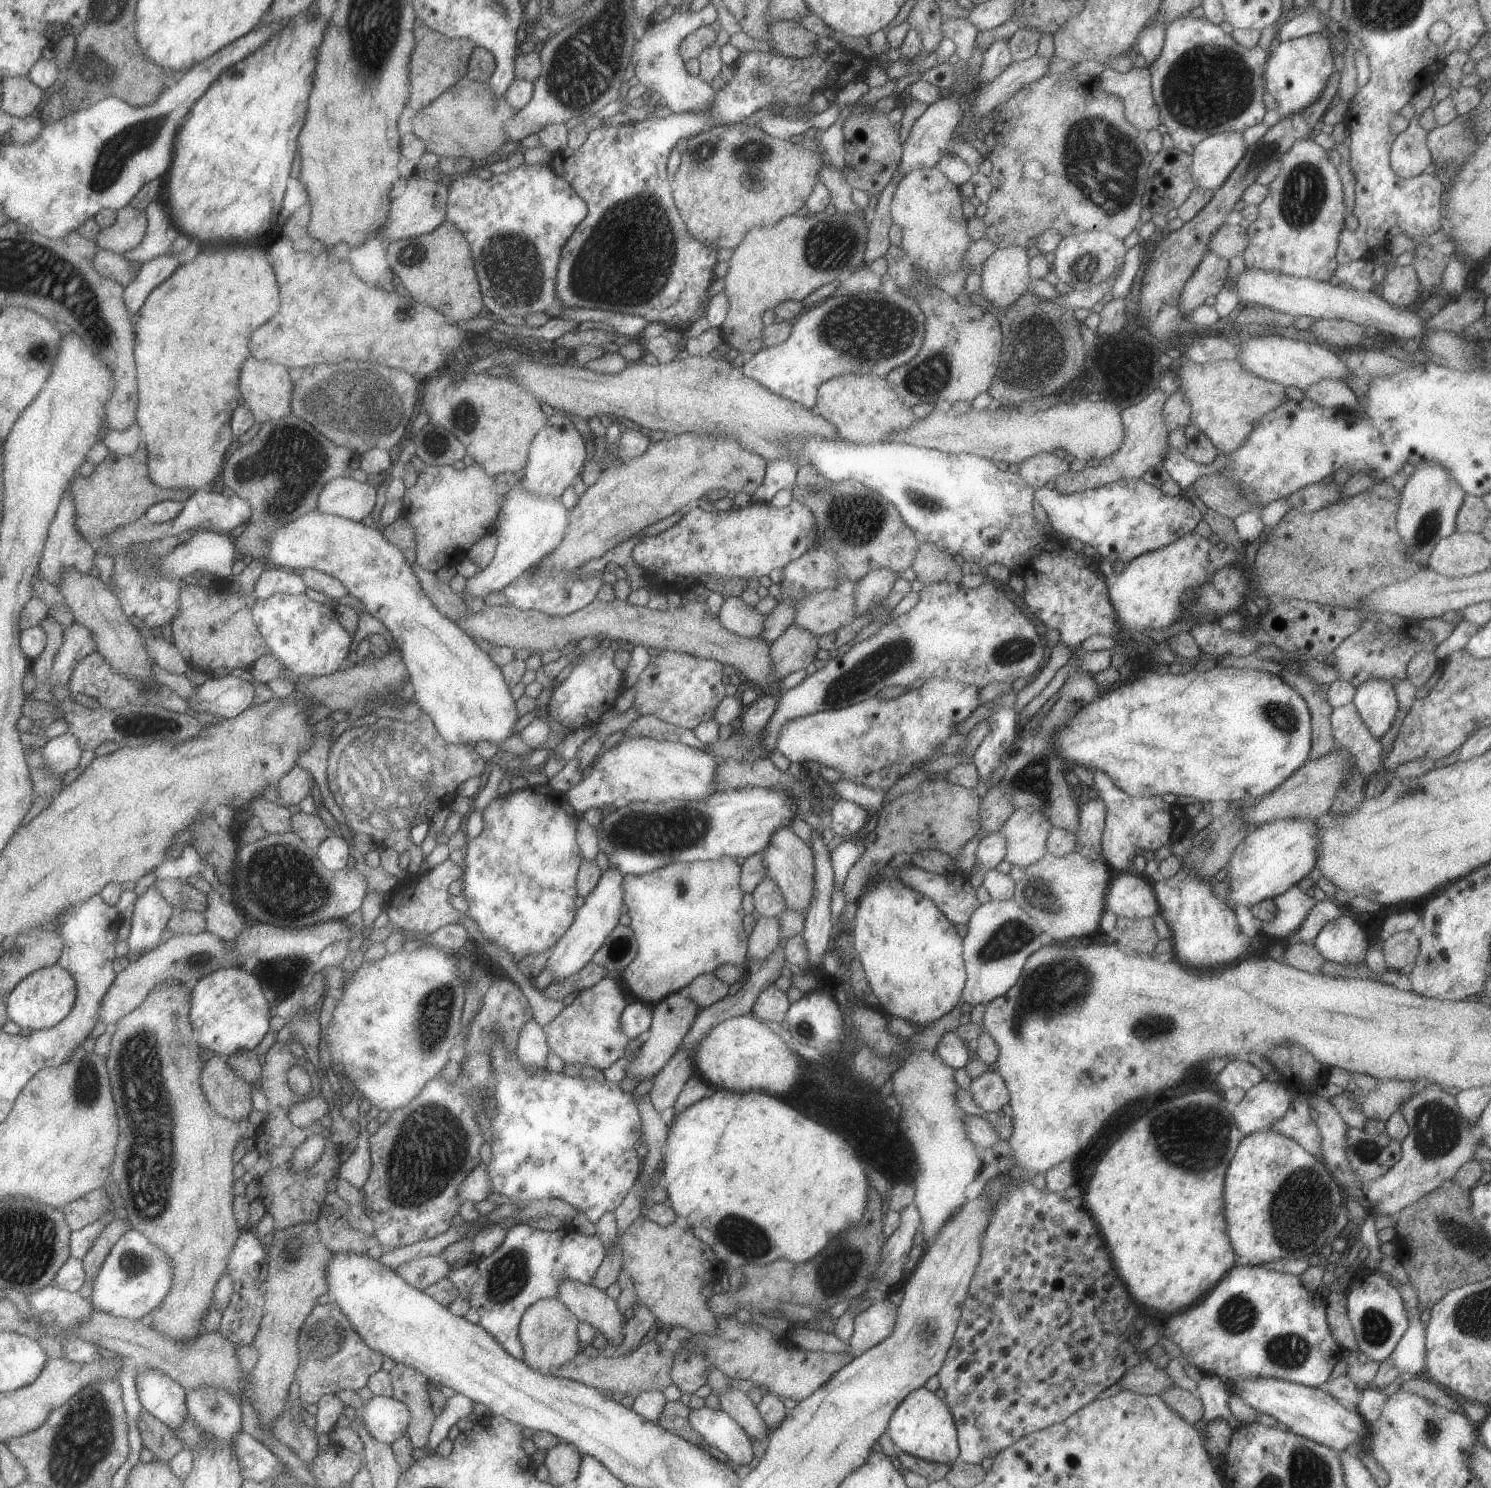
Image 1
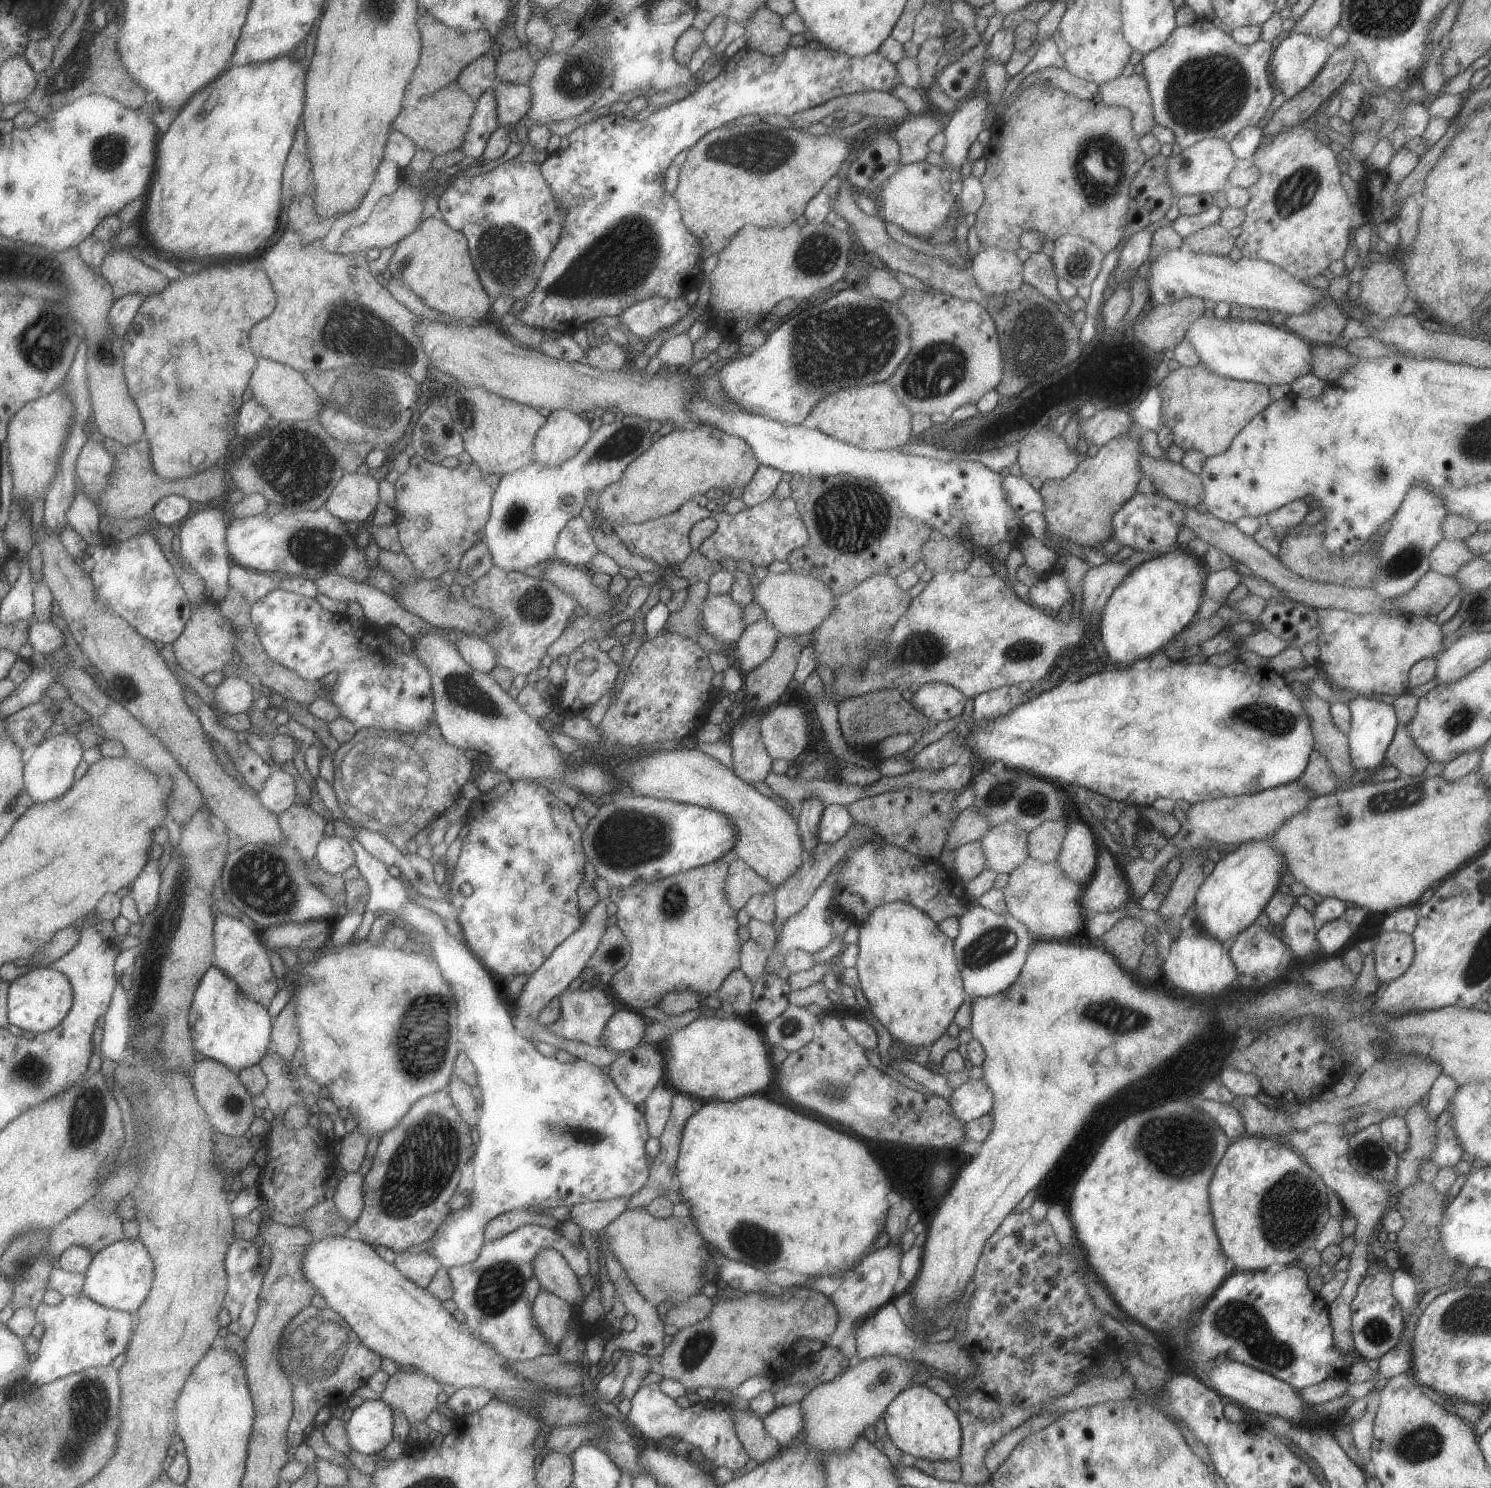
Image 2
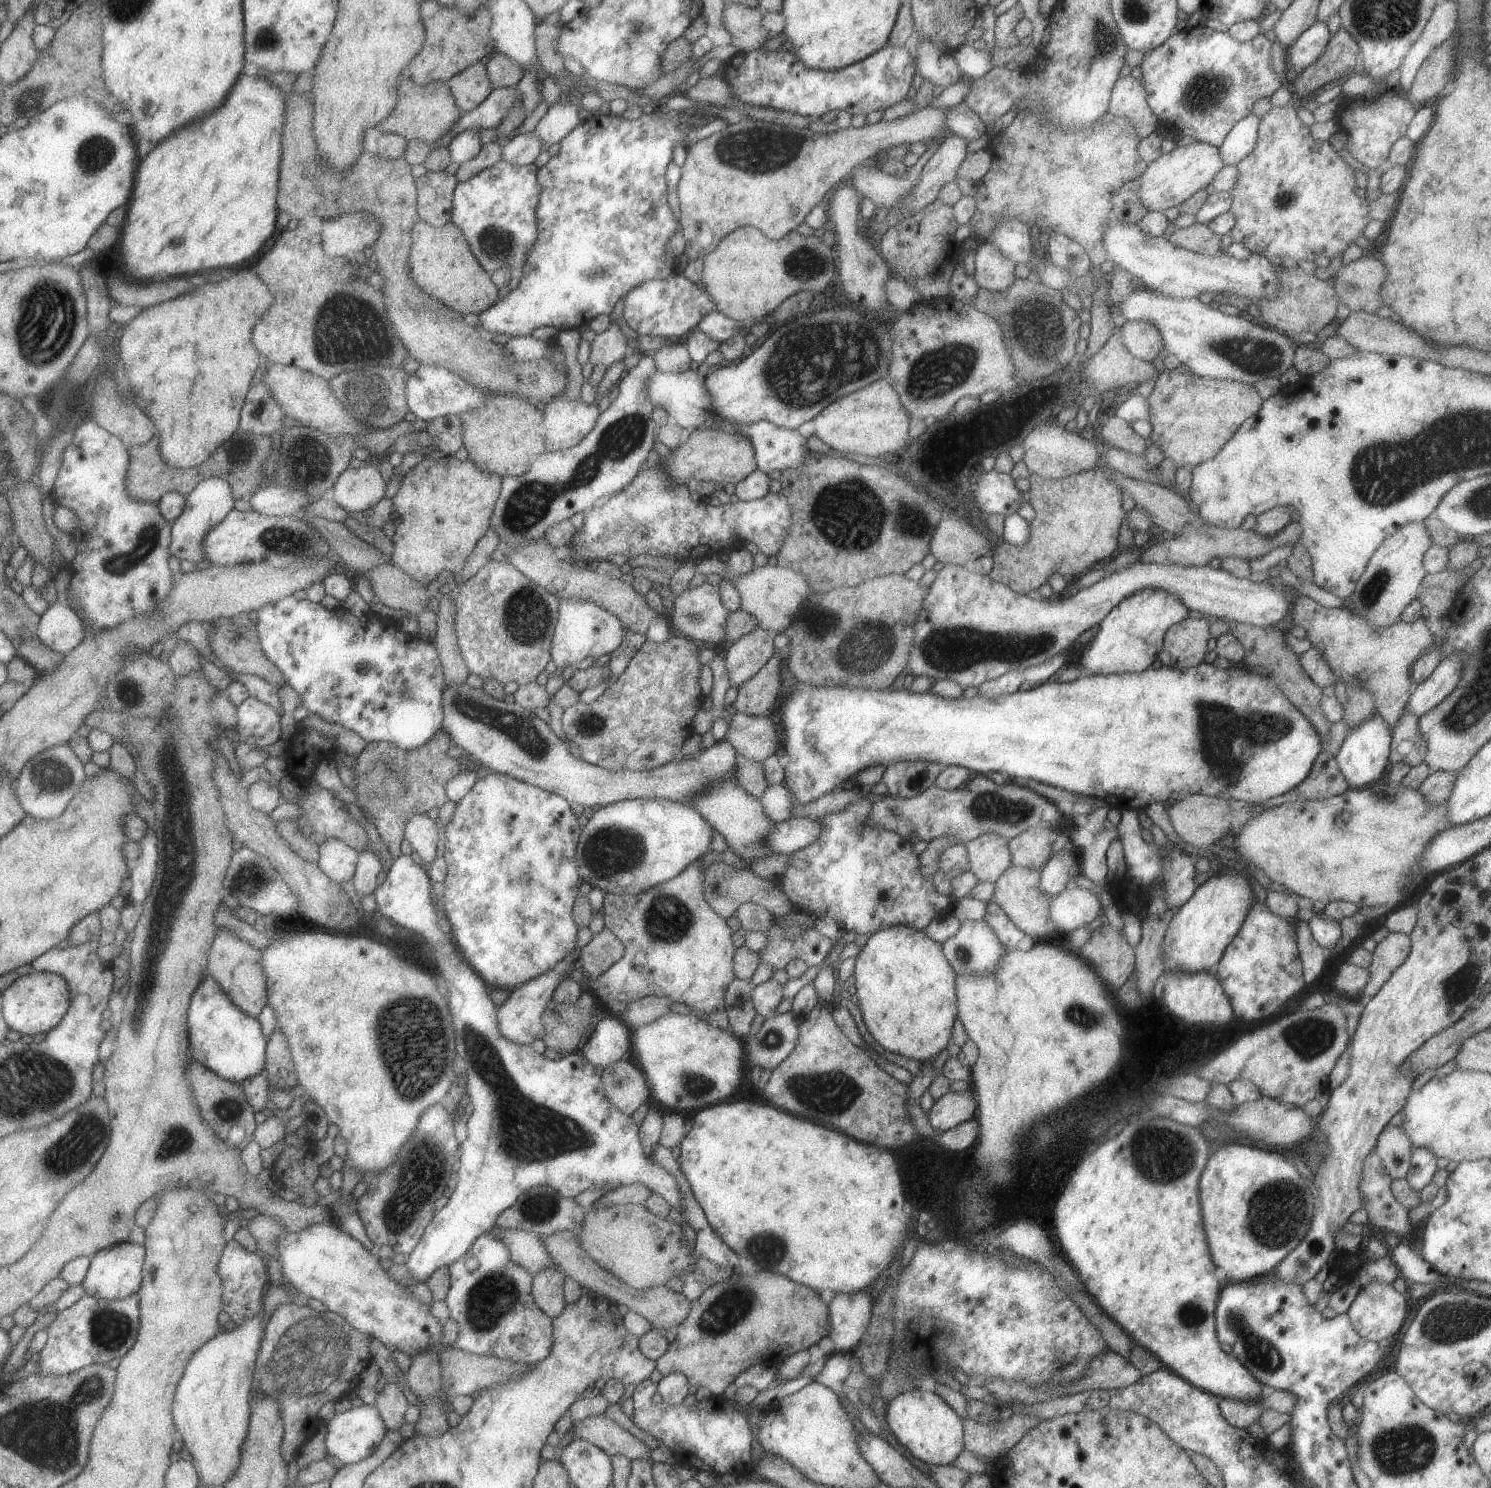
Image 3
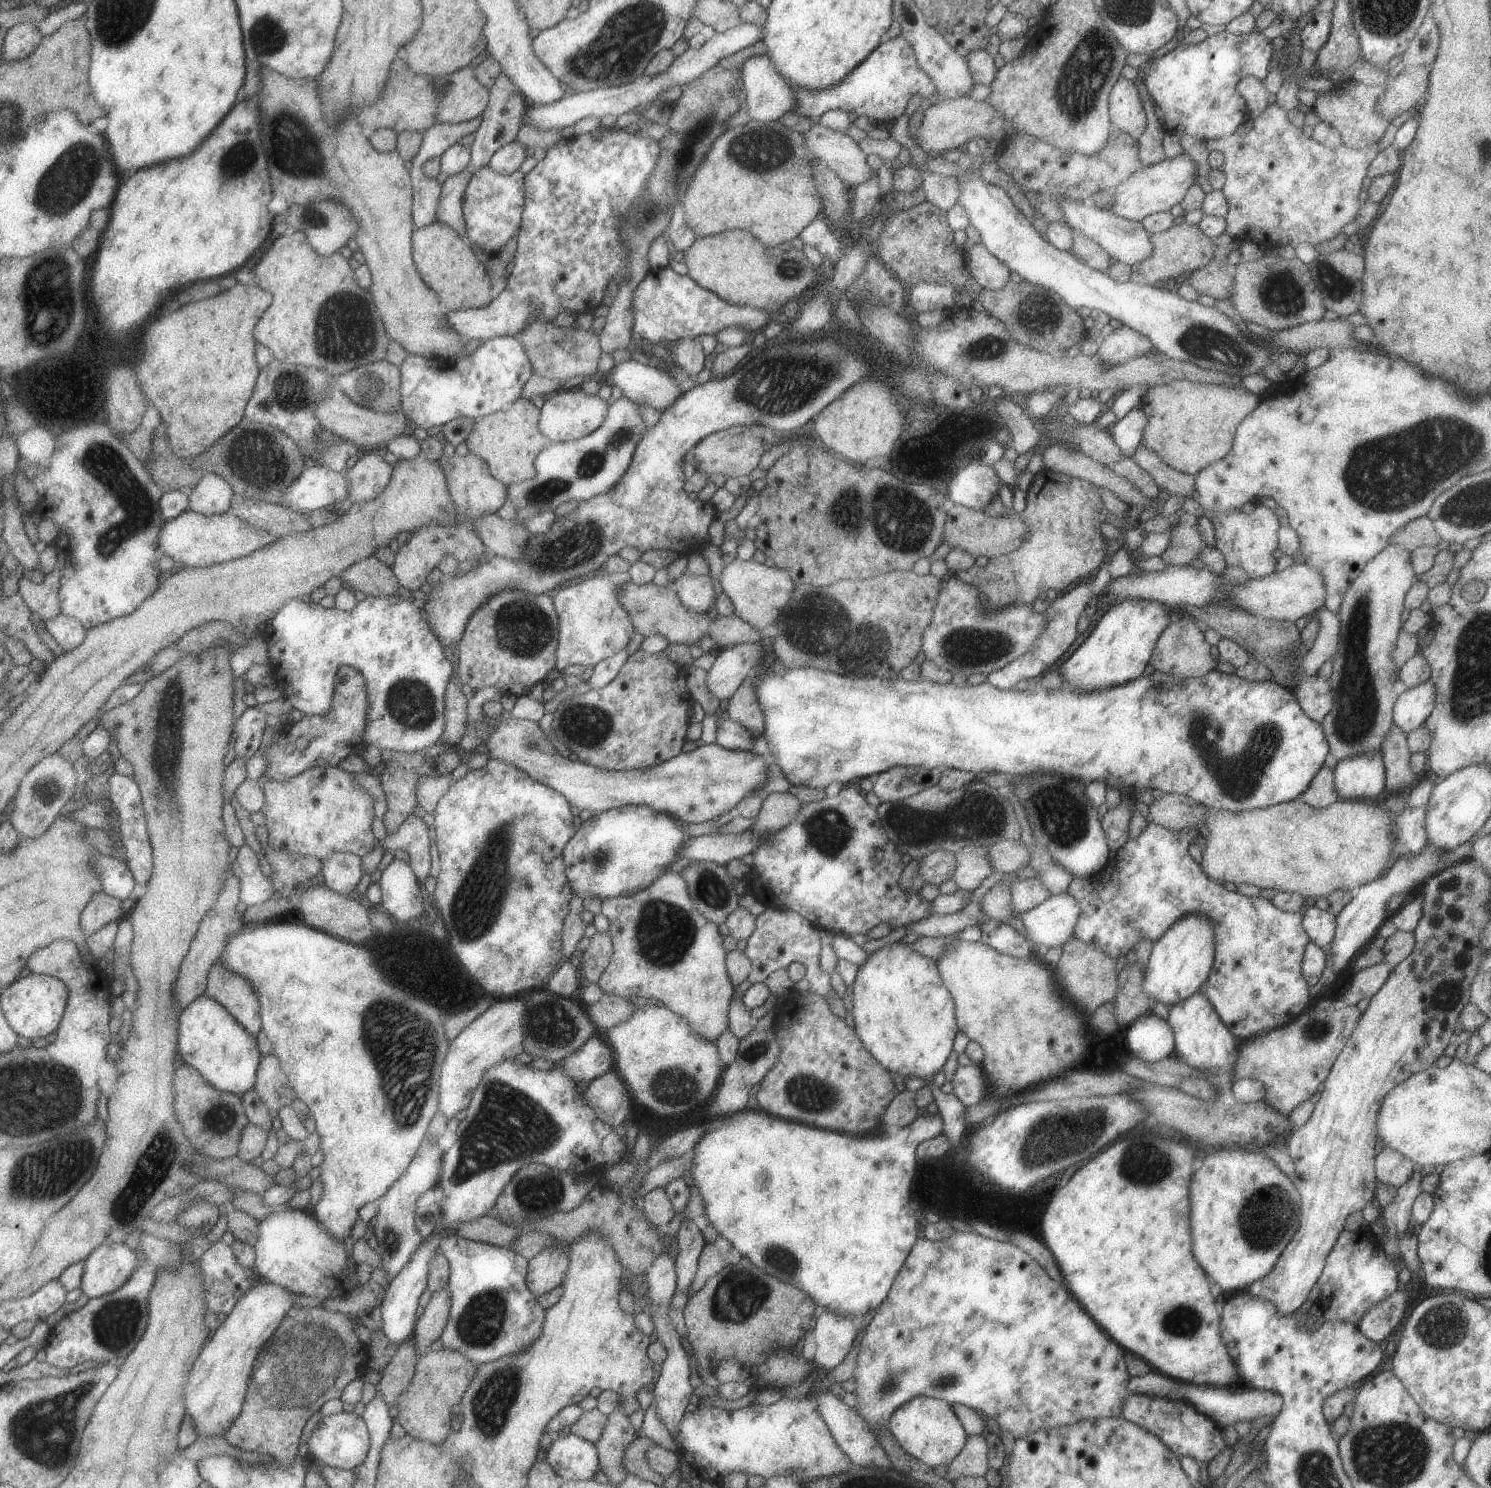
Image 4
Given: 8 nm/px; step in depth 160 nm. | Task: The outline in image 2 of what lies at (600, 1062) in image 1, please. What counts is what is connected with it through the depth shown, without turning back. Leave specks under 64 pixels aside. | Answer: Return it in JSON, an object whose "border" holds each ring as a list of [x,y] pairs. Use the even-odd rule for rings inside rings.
{"border":[[[568,988],[557,997],[560,1004],[560,1015],[555,1024],[548,1026],[549,1032],[569,1041],[585,1043],[592,1047],[603,1047],[602,1030],[611,1015],[615,1012],[613,1000],[601,988],[589,988],[586,992],[581,990],[570,991]]]}

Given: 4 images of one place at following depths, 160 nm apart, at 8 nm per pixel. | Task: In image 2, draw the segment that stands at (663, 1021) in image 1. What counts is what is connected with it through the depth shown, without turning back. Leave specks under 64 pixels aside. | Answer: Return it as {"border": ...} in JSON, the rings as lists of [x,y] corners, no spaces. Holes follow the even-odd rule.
{"border":[[[662,1044],[637,1045],[619,1054],[609,1068],[611,1080],[627,1101],[644,1102],[664,1076]]]}

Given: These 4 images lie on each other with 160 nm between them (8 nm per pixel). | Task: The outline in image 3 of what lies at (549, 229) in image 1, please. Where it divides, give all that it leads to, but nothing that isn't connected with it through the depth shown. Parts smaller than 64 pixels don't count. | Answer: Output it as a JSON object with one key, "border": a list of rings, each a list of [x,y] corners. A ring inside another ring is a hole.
{"border":[[[498,161],[455,186],[450,223],[459,228],[469,251],[489,274],[503,267],[523,266],[525,254],[537,240],[535,208],[540,192],[536,182],[537,170],[533,163],[514,166]],[[674,273],[673,276],[665,278],[665,280],[647,280],[643,284],[635,286],[630,292],[627,292],[623,298],[623,320],[627,326],[635,331],[639,336],[661,337],[671,341],[681,341],[687,334],[696,328],[697,322],[715,310],[715,302],[711,300],[711,296],[707,295],[699,284],[693,284],[683,274]]]}

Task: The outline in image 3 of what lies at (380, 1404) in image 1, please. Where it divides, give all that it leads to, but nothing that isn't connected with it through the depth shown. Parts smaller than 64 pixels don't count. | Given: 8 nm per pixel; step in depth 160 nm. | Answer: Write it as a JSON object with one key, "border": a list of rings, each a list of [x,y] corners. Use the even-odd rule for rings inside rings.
{"border":[[[371,1405],[352,1407],[347,1412],[335,1414],[327,1420],[326,1428],[327,1434],[323,1444],[325,1444],[327,1457],[341,1467],[360,1462],[373,1454],[383,1440],[386,1430],[381,1416]]]}

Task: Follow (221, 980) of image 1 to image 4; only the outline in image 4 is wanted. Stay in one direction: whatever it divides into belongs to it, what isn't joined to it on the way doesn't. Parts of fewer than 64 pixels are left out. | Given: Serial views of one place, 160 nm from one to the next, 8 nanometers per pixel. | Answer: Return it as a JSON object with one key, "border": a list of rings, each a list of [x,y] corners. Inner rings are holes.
{"border":[[[204,994],[197,998],[181,1014],[177,1046],[182,1060],[197,1068],[201,1076],[221,1092],[241,1096],[255,1084],[255,1070],[260,1064],[255,1036],[246,1032],[227,1008],[211,996]]]}

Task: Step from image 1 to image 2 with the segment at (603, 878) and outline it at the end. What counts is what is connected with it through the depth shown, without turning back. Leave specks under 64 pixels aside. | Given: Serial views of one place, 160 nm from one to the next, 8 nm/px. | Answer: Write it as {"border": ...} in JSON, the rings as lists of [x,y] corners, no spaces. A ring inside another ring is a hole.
{"border":[[[598,900],[587,910],[583,915],[581,924],[571,936],[567,936],[553,952],[547,957],[547,960],[532,972],[527,982],[521,988],[519,996],[512,1002],[510,1008],[510,1015],[512,1016],[511,1022],[515,1032],[519,1033],[519,1036],[525,1038],[531,1043],[545,1042],[545,1044],[551,1044],[556,1049],[565,1050],[571,1056],[575,1056],[576,1059],[588,1062],[589,1064],[598,1066],[609,1066],[618,1056],[618,1052],[607,1047],[592,1047],[585,1043],[577,1041],[565,1040],[553,1032],[549,1032],[549,1028],[543,1024],[537,1022],[537,1016],[539,1016],[539,1010],[549,1004],[549,1000],[558,997],[563,990],[567,989],[571,980],[579,977],[581,971],[586,968],[587,960],[591,958],[593,950],[597,948],[603,932],[605,932],[605,923],[607,922],[607,912],[605,907],[607,903],[603,900]]]}

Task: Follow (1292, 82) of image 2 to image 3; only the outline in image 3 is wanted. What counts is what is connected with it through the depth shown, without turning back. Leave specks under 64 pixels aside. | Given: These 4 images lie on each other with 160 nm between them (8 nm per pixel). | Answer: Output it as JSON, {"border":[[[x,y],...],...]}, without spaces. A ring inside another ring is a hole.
{"border":[[[1314,22],[1304,32],[1301,32],[1295,42],[1284,48],[1287,70],[1292,73],[1299,73],[1309,64],[1313,64],[1325,50],[1327,42],[1331,38],[1327,24]]]}

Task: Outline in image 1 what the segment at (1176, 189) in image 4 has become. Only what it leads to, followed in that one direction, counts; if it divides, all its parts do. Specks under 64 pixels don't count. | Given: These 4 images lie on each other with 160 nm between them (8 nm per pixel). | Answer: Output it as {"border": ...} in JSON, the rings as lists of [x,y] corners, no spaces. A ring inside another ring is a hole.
{"border":[[[1231,131],[1208,136],[1192,150],[1190,175],[1197,187],[1214,191],[1245,154],[1242,133]]]}

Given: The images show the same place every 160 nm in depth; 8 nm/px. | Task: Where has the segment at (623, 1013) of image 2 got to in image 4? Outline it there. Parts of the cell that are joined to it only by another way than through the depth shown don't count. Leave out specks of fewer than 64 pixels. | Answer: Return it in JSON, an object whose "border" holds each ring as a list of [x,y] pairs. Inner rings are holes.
{"border":[[[595,1032],[591,1040],[587,1040],[583,1046],[555,1066],[559,1066],[577,1086],[585,1086],[594,1078],[599,1078],[613,1069],[611,1048],[605,1044],[598,1032]]]}

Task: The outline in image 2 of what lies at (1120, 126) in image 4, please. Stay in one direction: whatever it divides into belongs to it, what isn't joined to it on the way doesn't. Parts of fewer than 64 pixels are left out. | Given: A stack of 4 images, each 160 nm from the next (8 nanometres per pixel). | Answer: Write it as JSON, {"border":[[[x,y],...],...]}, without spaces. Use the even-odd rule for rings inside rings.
{"border":[[[1141,74],[1117,76],[1099,87],[1099,99],[1109,108],[1127,108],[1131,114],[1131,127],[1137,137],[1151,133],[1154,127],[1151,100],[1147,82]]]}

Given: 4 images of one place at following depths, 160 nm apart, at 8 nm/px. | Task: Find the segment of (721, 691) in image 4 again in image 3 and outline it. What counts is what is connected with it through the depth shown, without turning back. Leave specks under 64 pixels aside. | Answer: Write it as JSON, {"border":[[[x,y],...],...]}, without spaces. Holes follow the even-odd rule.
{"border":[[[758,627],[732,642],[725,652],[725,660],[723,658],[731,686],[741,685],[767,663],[777,651],[773,647],[775,635],[773,631],[765,631]]]}

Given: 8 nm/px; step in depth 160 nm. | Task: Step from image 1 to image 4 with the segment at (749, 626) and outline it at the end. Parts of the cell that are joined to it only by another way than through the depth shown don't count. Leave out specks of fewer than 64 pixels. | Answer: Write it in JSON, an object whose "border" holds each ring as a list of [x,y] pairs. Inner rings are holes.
{"border":[[[683,572],[673,580],[673,589],[676,598],[681,600],[681,604],[697,614],[707,613],[707,610],[716,602],[715,592],[713,592],[712,579],[706,576],[691,575]]]}

